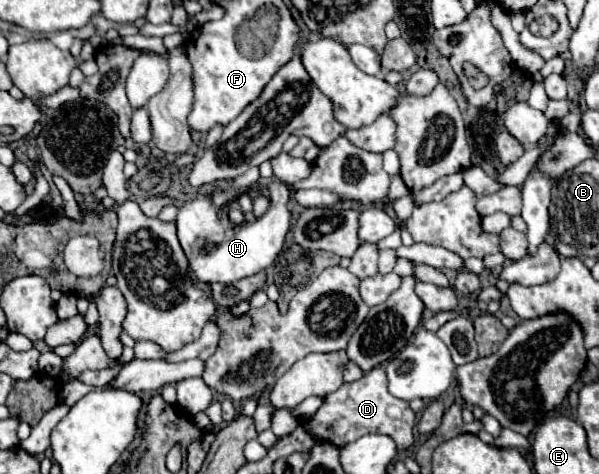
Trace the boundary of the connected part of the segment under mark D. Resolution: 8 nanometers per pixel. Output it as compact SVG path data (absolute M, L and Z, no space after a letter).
M383 367L367 371L355 383L343 383L335 393L327 395L321 409L307 421L307 427L311 427L311 433L317 439L331 439L337 447L343 447L343 443L351 443L367 433L389 435L395 445L401 441L407 441L407 447L413 445L413 411L407 401L395 399L387 391L387 375Z

